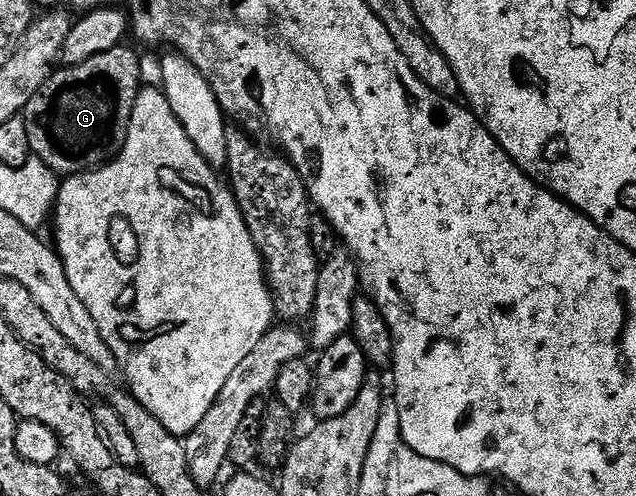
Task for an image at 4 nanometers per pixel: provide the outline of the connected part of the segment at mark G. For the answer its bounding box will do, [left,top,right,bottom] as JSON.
[22,43,142,175]

